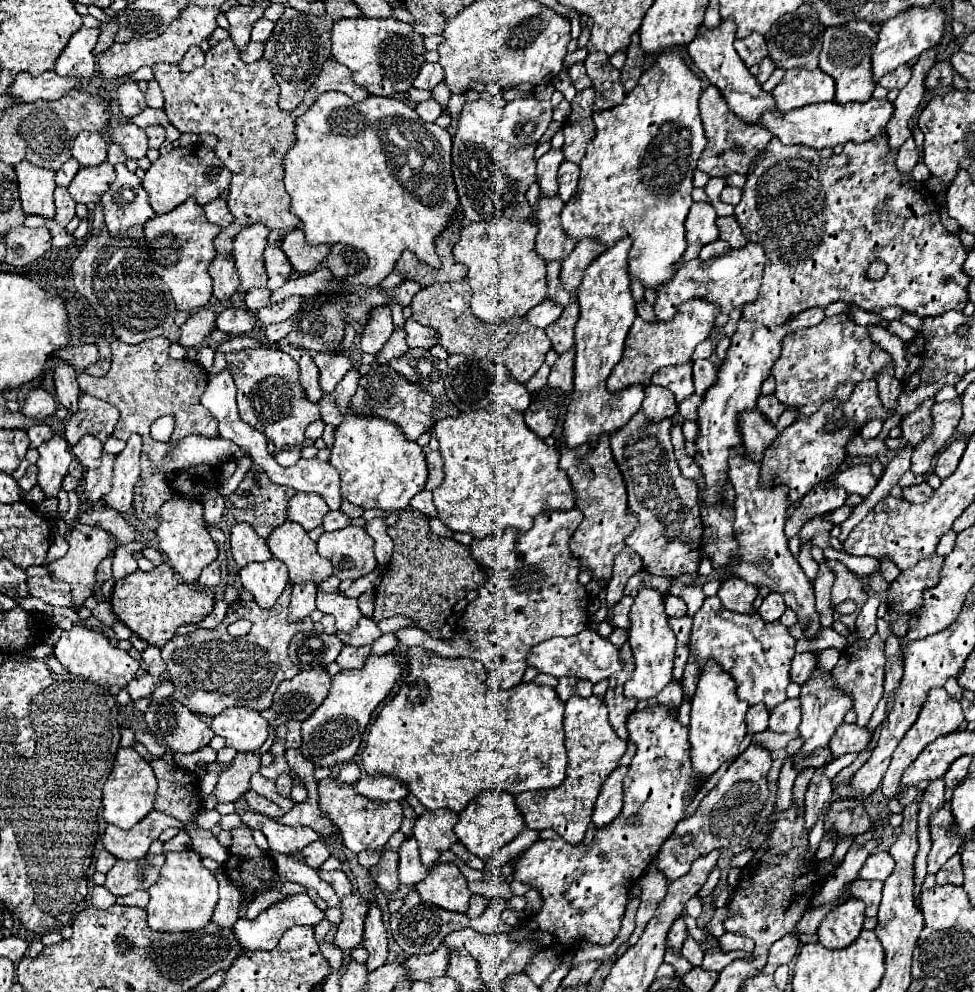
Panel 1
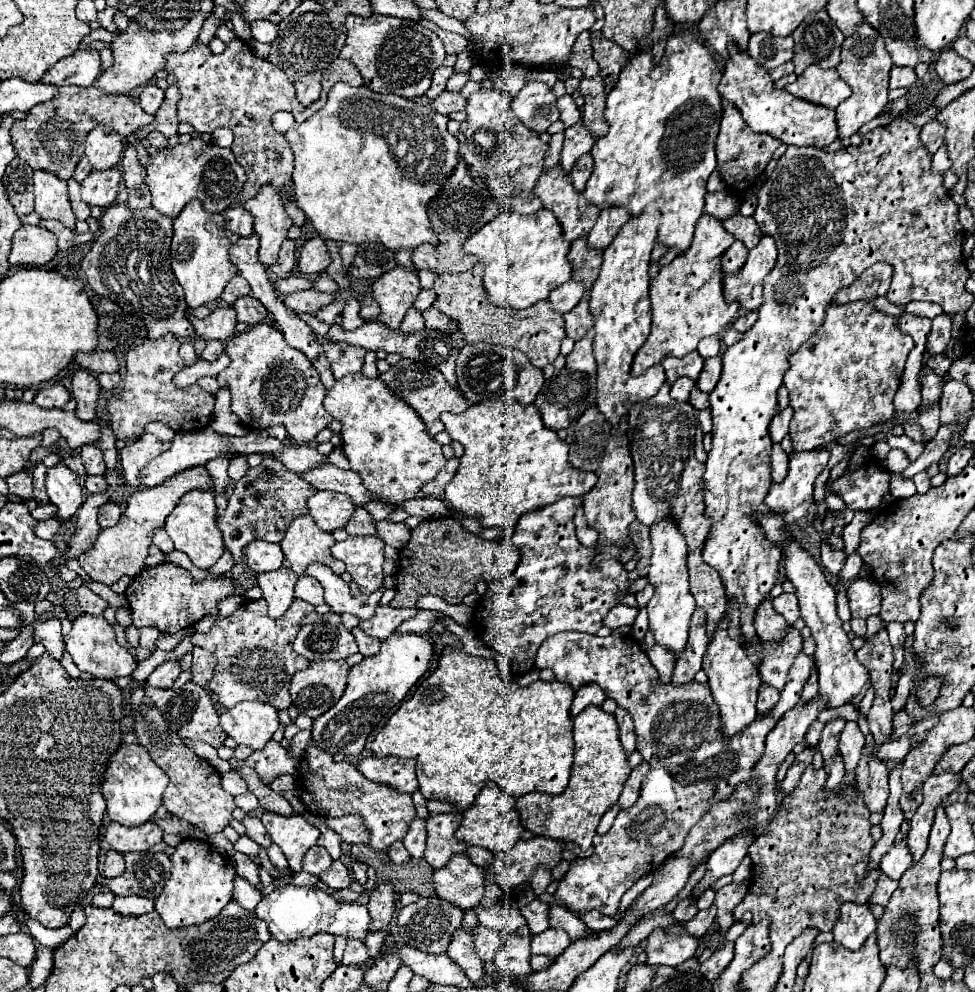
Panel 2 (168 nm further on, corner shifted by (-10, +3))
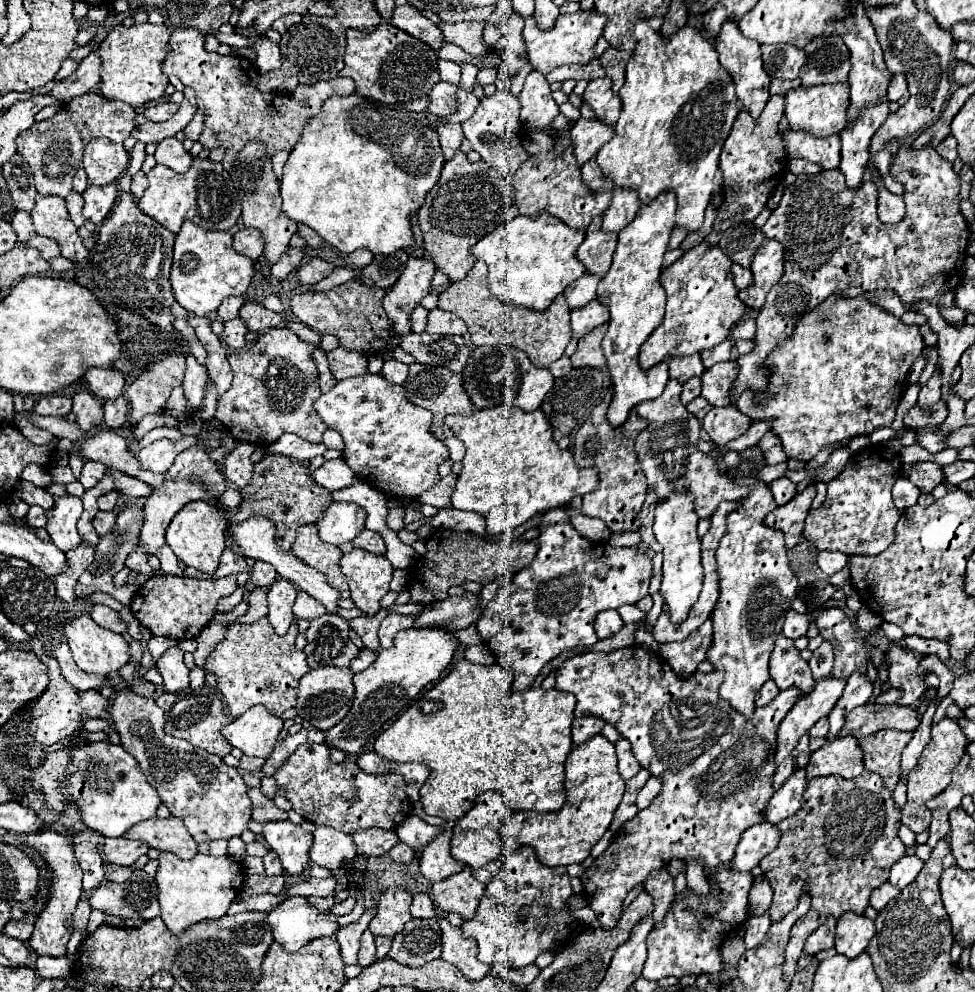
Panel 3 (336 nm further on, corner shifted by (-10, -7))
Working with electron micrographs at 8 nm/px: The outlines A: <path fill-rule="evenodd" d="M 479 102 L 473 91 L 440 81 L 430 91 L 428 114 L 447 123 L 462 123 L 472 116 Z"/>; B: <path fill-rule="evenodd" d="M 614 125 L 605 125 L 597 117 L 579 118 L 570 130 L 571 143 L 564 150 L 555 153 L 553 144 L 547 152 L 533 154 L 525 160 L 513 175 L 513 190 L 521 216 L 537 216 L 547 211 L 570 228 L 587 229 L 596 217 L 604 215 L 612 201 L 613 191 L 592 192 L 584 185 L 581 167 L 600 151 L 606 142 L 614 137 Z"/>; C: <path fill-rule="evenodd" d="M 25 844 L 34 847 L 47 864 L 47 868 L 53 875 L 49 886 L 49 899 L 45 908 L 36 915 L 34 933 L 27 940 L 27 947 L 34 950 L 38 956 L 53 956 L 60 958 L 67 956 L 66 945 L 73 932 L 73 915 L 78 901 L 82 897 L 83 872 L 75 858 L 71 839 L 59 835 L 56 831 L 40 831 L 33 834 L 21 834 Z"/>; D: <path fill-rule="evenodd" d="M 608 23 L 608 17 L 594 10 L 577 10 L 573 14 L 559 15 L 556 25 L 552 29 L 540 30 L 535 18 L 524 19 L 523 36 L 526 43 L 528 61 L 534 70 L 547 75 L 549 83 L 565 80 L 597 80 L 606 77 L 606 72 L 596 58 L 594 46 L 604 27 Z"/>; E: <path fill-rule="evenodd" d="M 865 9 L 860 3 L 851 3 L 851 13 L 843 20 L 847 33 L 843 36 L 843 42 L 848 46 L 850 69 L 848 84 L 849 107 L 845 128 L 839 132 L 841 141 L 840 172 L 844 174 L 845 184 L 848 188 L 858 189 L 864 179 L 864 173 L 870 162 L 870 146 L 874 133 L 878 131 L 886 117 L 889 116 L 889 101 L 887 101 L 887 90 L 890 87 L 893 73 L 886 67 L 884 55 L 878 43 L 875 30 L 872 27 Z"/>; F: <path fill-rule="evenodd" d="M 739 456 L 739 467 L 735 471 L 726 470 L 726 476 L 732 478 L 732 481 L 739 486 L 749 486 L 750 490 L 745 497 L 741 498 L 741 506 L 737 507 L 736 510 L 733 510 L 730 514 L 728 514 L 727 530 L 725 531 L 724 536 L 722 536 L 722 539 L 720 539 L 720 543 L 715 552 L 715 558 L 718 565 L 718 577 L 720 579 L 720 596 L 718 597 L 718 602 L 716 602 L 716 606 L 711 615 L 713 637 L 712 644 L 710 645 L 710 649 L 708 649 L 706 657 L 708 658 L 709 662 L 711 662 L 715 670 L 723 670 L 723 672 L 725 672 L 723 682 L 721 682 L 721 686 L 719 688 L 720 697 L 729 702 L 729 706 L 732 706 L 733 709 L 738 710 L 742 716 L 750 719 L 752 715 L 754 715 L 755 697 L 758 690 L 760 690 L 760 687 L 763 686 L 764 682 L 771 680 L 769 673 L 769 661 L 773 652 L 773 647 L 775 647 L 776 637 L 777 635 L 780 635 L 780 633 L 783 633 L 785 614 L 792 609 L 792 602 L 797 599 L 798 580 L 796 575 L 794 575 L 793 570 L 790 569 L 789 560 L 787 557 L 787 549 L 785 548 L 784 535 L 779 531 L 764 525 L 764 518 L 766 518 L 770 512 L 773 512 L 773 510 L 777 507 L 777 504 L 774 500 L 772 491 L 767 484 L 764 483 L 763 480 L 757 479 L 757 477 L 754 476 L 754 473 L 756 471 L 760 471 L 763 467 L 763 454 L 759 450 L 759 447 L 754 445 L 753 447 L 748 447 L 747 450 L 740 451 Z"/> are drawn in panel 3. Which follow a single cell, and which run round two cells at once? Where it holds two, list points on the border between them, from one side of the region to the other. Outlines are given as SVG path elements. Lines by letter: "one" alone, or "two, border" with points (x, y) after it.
A: two, border (458, 86), (456, 90), (456, 109), (443, 119)
B: two, border (571, 142), (572, 153), (581, 166)
C: one
D: two, border (596, 58), (584, 64), (570, 63), (555, 67), (547, 75)
E: two, border (885, 101), (871, 104), (866, 103), (852, 124), (845, 127)
F: one

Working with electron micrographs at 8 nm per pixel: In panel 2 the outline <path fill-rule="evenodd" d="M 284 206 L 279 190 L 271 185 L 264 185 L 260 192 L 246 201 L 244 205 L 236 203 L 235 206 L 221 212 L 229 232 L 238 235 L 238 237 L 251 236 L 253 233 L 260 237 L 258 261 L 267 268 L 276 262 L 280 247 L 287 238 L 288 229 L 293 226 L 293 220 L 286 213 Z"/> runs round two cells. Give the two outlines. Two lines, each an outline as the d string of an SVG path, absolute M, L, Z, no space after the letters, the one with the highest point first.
M271 185L261 187L243 206L253 217L255 234L260 237L258 261L268 268L276 262L293 220L285 211L279 190Z
M240 203L227 208L221 214L225 218L225 226L228 227L229 232L238 235L238 237L251 236L255 233L253 217Z

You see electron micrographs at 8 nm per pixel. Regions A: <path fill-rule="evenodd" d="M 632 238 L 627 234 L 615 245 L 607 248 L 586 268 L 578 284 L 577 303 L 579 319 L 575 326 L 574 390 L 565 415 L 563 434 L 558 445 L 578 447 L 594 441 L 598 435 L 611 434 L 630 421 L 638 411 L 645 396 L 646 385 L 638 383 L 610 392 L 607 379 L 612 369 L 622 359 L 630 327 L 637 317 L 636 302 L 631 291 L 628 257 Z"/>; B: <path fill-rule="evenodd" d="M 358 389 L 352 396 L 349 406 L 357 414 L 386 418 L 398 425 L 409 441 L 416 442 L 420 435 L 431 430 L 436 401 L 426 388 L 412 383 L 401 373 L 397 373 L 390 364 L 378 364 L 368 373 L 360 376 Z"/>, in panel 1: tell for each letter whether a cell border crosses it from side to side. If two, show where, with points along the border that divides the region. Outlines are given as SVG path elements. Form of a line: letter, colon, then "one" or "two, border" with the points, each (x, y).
A: one
B: one

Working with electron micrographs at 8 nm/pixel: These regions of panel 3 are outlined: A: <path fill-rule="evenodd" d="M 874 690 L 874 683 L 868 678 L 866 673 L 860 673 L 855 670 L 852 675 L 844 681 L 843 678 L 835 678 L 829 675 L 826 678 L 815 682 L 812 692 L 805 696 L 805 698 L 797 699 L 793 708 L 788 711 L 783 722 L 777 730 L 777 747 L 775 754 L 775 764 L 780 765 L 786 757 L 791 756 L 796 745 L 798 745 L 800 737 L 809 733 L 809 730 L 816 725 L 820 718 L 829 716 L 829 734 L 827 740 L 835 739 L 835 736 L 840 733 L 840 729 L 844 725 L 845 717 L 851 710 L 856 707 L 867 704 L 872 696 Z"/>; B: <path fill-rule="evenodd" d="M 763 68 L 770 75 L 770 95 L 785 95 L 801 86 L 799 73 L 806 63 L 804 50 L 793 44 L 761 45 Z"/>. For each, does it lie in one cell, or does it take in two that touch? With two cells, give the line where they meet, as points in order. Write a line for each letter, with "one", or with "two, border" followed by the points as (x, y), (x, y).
A: two, border (846, 681), (838, 698), (829, 715)
B: two, border (798, 78), (773, 77), (771, 79)

